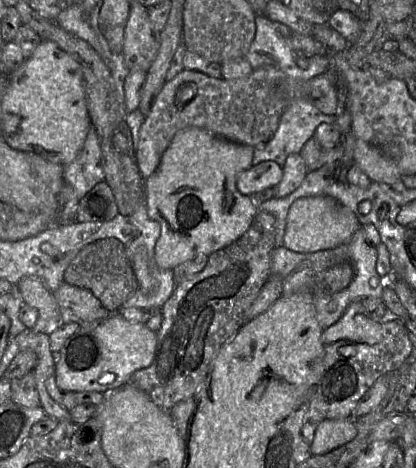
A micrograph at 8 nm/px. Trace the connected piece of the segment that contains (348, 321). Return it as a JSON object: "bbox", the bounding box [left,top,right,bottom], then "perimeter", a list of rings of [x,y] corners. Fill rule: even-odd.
{"bbox":[322,300,382,345],"perimeter":[[[363,300],[352,302],[341,318],[322,333],[325,345],[339,340],[375,345],[382,338],[382,321],[373,320],[368,316]]]}

